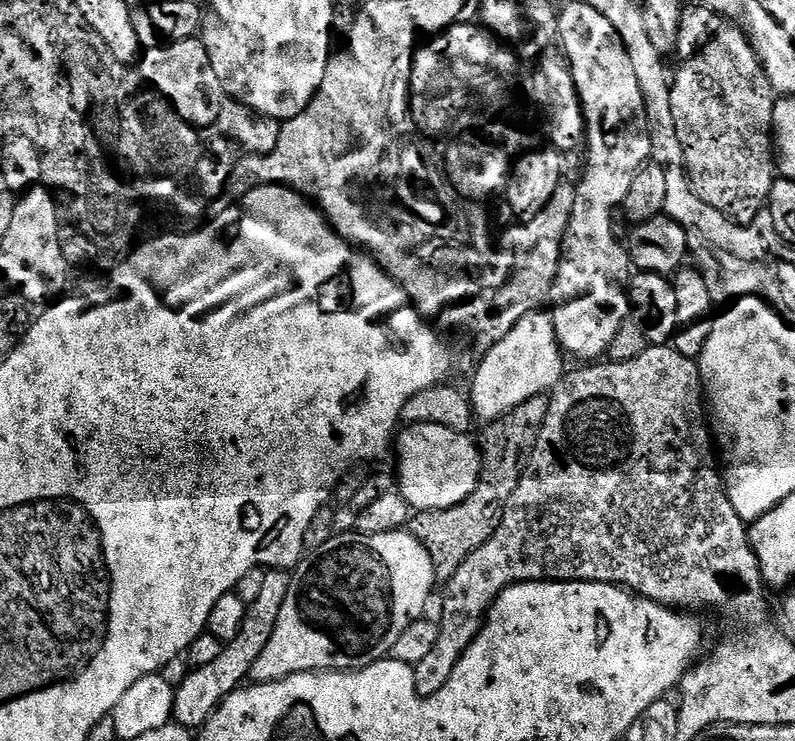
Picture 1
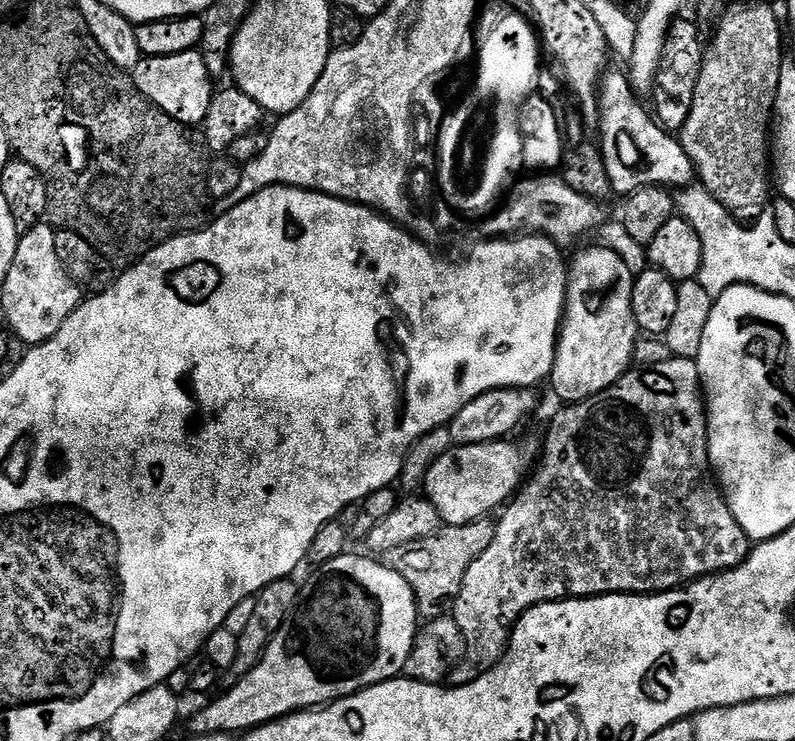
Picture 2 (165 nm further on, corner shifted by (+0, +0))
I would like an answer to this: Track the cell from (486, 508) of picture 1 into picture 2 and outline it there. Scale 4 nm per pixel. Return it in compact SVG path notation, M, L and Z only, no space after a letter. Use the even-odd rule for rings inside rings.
M481 518L466 524L445 523L437 528L436 531L429 533L428 536L423 536L400 548L398 555L400 555L401 565L399 564L399 567L406 573L408 583L412 585L412 592L416 596L417 605L421 609L436 608L432 610L440 610L443 609L440 607L447 600L448 603L455 601L462 586L462 578L466 578L466 570L470 570L470 562L474 562L474 558L478 558L478 554L482 554L482 550L486 550L486 546L490 546L495 533L495 523L488 518Z

